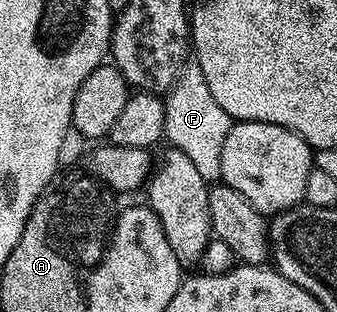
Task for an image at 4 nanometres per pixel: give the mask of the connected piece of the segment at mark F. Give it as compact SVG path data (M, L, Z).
M195 63L185 64L172 88L164 97L166 123L164 124L164 141L171 148L182 151L182 155L190 158L194 168L202 174L202 179L210 183L221 180L222 147L226 144L226 135L230 135L234 118L210 95L210 86L206 84L206 75L202 75L202 67Z

